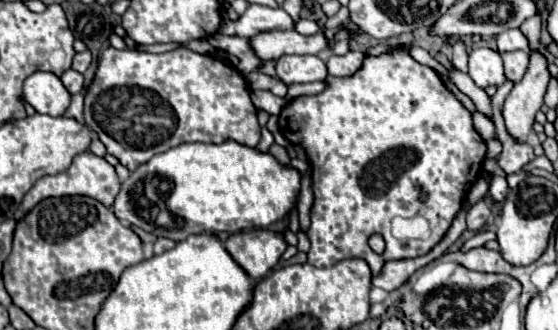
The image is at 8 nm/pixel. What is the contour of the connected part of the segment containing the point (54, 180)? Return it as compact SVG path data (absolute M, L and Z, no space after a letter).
M86 150L86 152L78 154L72 160L72 164L70 164L70 168L66 172L60 172L56 176L42 176L30 188L30 192L24 196L20 208L22 208L24 214L28 214L44 198L50 198L50 196L72 196L72 194L90 196L90 198L94 198L94 200L98 200L98 202L102 202L104 206L110 208L114 198L116 198L116 194L118 194L118 190L120 190L120 180L118 180L118 174L116 174L114 166L110 166L104 158L100 158L100 156L92 154L90 150Z

